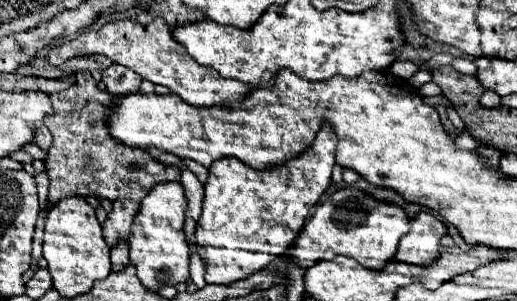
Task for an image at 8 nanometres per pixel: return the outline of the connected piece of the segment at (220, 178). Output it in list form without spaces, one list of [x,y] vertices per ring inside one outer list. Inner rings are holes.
[[[322,124],[310,148],[294,156],[294,160],[274,168],[256,170],[234,156],[216,160],[210,166],[210,174],[204,184],[202,214],[196,224],[198,246],[210,248],[202,254],[208,284],[232,284],[248,278],[292,246],[310,208],[330,186],[332,168],[336,164],[336,142],[338,136],[334,128],[330,124]],[[234,250],[246,250],[252,254],[230,254]]]

